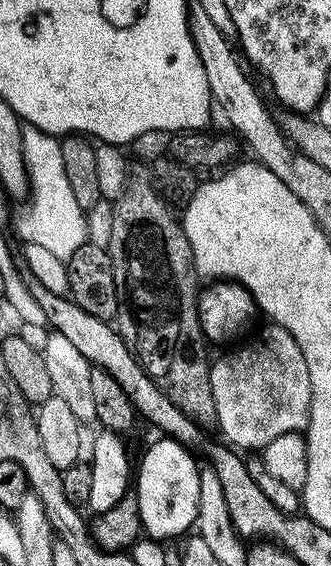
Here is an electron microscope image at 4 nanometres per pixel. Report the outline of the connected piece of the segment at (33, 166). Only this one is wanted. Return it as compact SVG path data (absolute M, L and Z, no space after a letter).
M28 125L22 126L21 137L23 139L23 157L25 158L25 173L29 176L29 183L45 183L45 191L37 191L37 199L31 195L27 199L27 210L33 214L33 219L29 219L29 223L25 223L25 233L21 237L29 235L25 243L34 242L35 245L43 245L49 249L55 257L66 260L71 257L71 253L75 253L75 249L79 249L79 245L87 242L85 235L89 231L89 227L85 224L86 212L83 210L82 200L73 192L73 183L69 180L69 171L65 168L64 159L67 159L67 153L62 149L58 136L48 135L40 131L38 127Z

